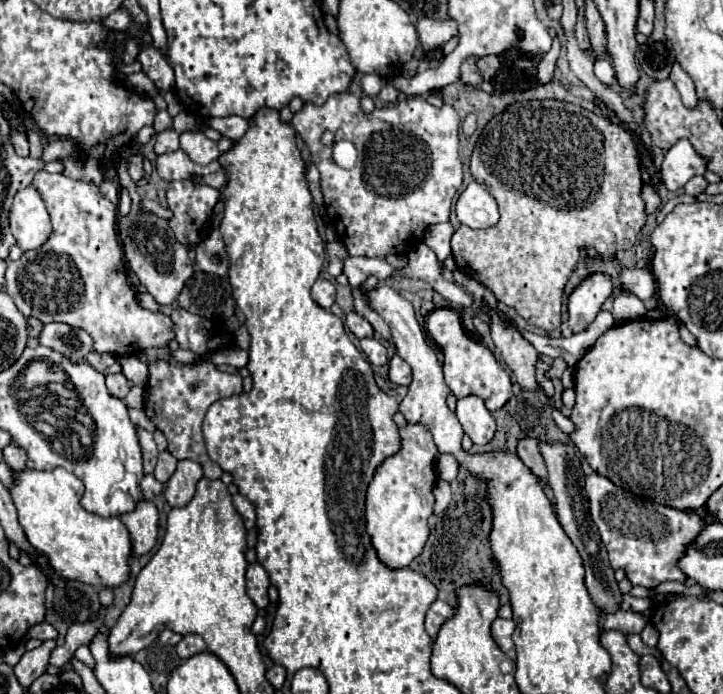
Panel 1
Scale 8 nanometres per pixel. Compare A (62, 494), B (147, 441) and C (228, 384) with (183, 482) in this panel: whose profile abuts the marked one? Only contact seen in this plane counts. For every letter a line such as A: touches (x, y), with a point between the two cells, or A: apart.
A: apart
B: apart
C: touches (195, 461)

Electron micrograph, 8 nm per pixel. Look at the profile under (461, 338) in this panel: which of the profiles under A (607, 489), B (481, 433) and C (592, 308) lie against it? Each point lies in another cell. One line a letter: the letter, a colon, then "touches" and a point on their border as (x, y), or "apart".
A: apart
B: touches (479, 399)
C: apart

